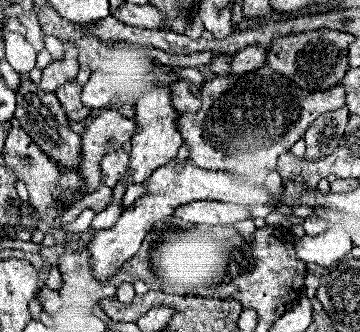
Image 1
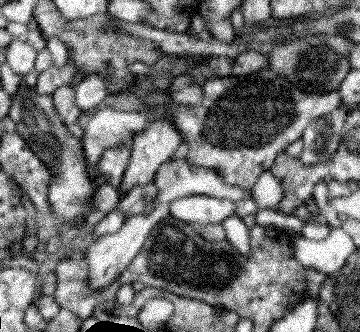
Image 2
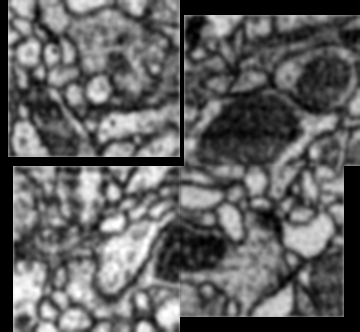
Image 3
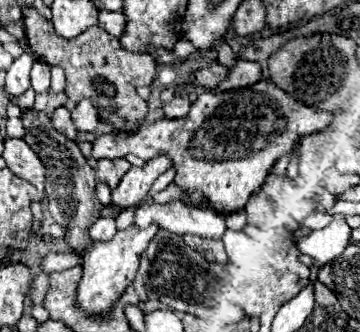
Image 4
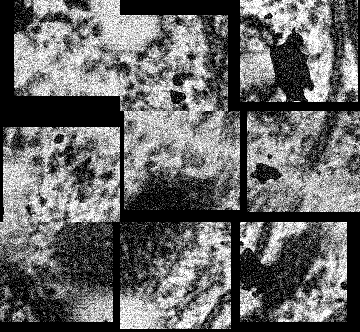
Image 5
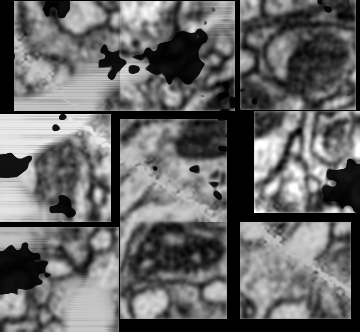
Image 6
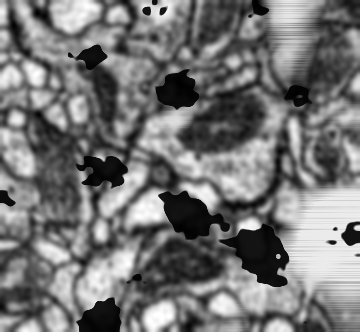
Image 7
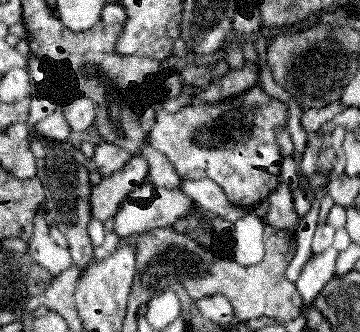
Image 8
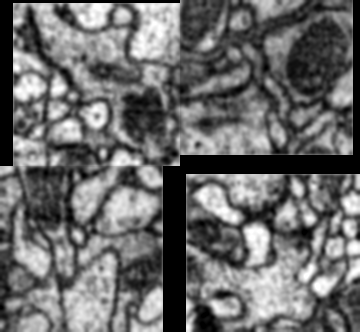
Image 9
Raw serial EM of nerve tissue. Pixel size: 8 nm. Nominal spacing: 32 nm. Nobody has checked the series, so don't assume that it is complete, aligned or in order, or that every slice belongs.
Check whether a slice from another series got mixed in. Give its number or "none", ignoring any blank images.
5

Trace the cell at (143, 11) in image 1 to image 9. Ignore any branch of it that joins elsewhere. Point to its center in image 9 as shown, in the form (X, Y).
(122, 17)

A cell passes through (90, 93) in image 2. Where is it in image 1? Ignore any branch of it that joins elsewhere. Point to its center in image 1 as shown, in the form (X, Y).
(100, 91)

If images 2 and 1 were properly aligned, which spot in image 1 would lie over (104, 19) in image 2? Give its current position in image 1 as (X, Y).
(106, 23)

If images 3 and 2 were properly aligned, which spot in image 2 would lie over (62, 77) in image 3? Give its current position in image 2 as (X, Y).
(51, 86)

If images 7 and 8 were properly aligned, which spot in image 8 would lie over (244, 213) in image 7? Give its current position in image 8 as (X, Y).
(244, 212)

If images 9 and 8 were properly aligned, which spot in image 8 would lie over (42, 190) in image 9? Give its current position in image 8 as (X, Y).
(61, 189)

